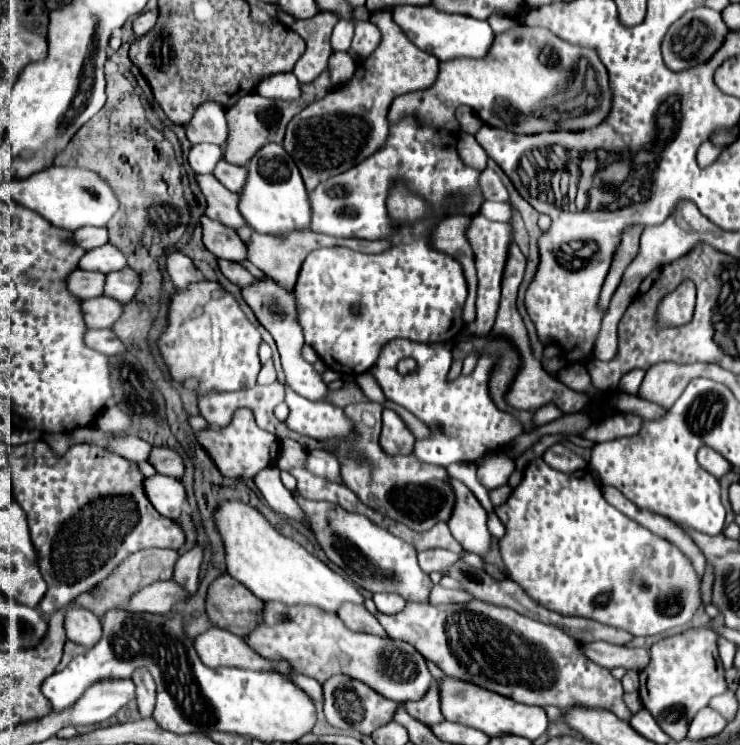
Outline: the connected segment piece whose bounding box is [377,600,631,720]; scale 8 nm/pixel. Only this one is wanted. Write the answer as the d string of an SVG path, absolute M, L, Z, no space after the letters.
M473 600L469 604L415 604L409 602L403 612L387 616L377 612L379 624L385 628L387 636L395 640L409 642L413 648L417 648L427 660L433 660L447 676L455 676L459 680L477 684L481 688L493 690L501 696L513 698L521 704L533 704L533 706L557 706L557 708L603 708L611 710L621 720L629 720L631 712L623 702L623 686L617 678L611 676L611 672L593 660L589 660L579 646L577 640L567 636L561 628L537 622L533 618L521 616L513 612L511 608L491 606L481 600Z

